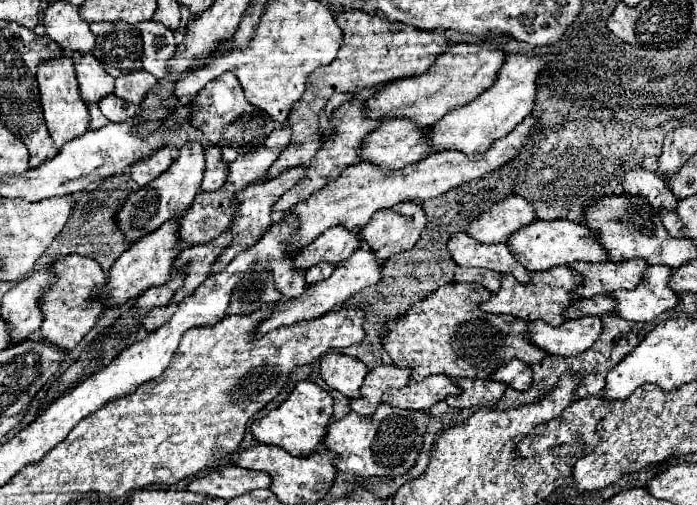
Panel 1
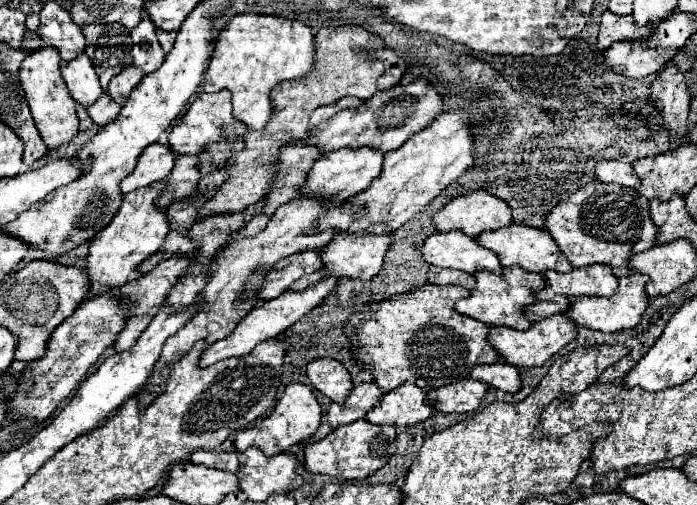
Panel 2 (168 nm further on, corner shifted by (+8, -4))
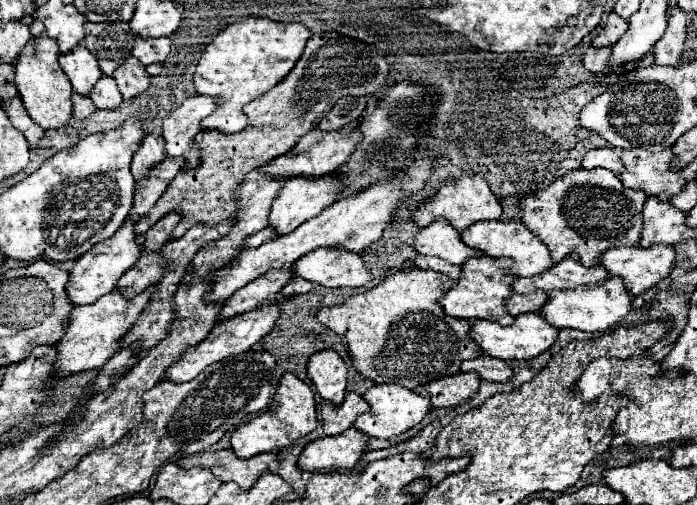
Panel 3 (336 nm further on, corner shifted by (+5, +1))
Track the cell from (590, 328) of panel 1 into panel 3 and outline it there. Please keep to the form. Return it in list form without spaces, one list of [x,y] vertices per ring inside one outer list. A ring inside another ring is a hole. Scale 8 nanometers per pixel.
[[[524,313],[524,315],[518,315],[516,321],[508,327],[502,327],[500,323],[492,323],[492,321],[474,321],[470,335],[478,343],[478,347],[490,357],[496,357],[502,361],[516,361],[516,359],[526,361],[548,351],[558,339],[558,331],[560,329],[550,325],[540,313]]]

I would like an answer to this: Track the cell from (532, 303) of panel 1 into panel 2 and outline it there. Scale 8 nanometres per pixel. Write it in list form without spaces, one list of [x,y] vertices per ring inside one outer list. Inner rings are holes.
[[[503,268],[501,274],[493,272],[475,272],[475,288],[471,290],[469,298],[459,300],[455,304],[455,310],[463,316],[475,318],[479,322],[485,322],[489,326],[507,326],[515,330],[527,330],[529,320],[523,314],[523,306],[535,302],[535,284],[545,284],[543,274],[525,272],[523,268]]]

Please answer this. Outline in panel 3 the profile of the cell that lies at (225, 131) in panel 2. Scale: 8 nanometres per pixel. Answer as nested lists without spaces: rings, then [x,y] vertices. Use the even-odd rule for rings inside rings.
[[[194,95],[164,119],[162,137],[166,141],[168,157],[182,155],[186,159],[186,169],[200,165],[200,149],[196,147],[194,139],[202,131],[202,119],[216,111],[220,105],[218,101],[218,97]]]

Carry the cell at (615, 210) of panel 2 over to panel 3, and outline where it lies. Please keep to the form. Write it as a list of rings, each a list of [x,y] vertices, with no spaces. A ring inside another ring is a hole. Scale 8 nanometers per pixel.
[[[576,169],[566,173],[566,177],[554,179],[538,195],[524,199],[520,215],[522,223],[548,245],[556,263],[576,251],[584,265],[596,267],[604,251],[640,245],[644,201],[644,191],[624,187],[618,173],[610,169]]]

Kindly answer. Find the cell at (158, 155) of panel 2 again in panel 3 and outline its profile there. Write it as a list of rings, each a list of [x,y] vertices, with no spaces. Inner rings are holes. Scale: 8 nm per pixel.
[[[148,133],[144,137],[144,143],[140,145],[140,151],[136,153],[136,159],[132,159],[132,175],[134,181],[142,181],[150,175],[150,169],[156,167],[156,163],[160,163],[162,159],[166,159],[166,151],[164,151],[164,139],[160,135]]]

